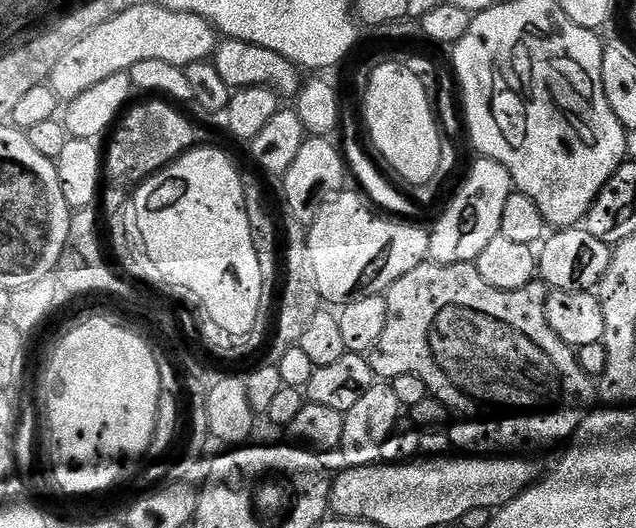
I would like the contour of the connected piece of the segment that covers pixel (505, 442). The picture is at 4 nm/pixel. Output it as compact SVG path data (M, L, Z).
M429 259L421 261L416 267L412 267L412 271L408 271L408 275L400 275L400 279L396 279L396 283L392 283L392 287L388 287L384 294L386 302L388 303L388 319L384 322L384 331L380 334L380 343L376 343L376 347L371 349L368 354L370 363L370 370L374 372L375 378L381 379L386 383L397 382L397 377L410 377L414 376L416 380L423 381L426 384L425 392L431 397L437 397L440 403L444 403L447 409L452 414L452 424L448 429L448 436L451 446L455 450L461 451L466 455L514 455L519 451L526 451L522 449L542 449L545 445L550 445L553 441L562 441L565 439L573 438L574 434L578 432L582 421L589 417L592 410L595 408L594 400L597 402L600 397L599 390L596 388L595 378L588 376L584 371L584 367L580 367L578 362L578 354L575 350L570 348L568 343L564 343L564 339L560 339L560 335L556 335L556 331L552 331L552 327L548 327L548 315L546 314L546 295L548 286L545 281L535 279L530 281L524 287L520 287L516 291L500 291L496 287L488 287L488 283L484 283L484 279L480 279L480 271L477 264L474 263L452 263L451 265L441 265Z

